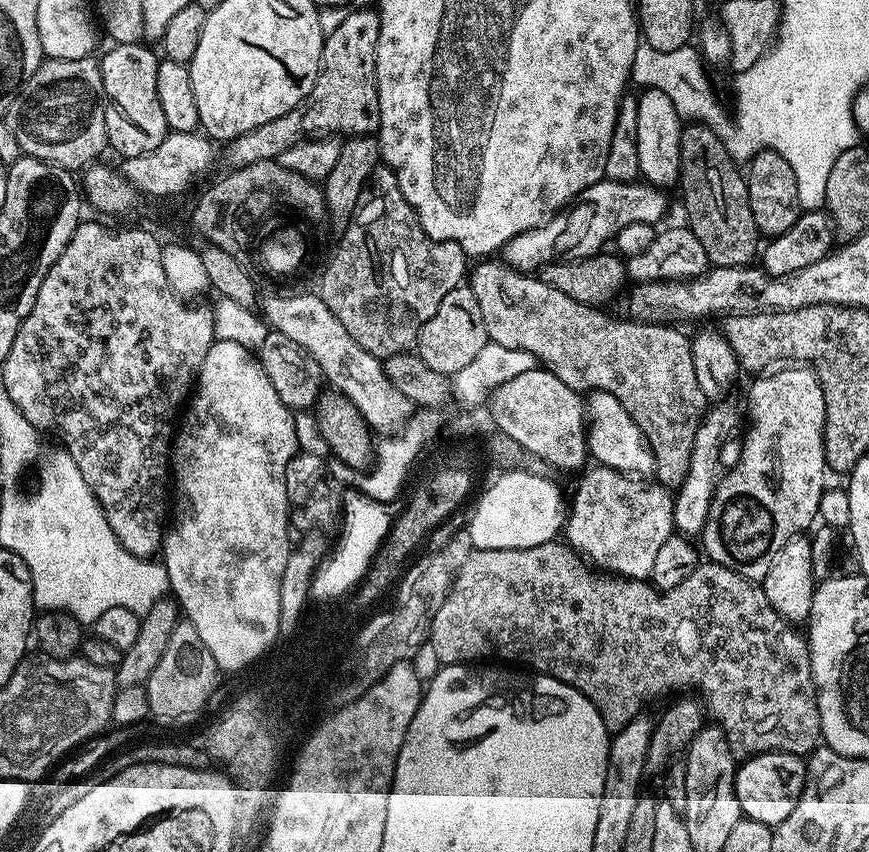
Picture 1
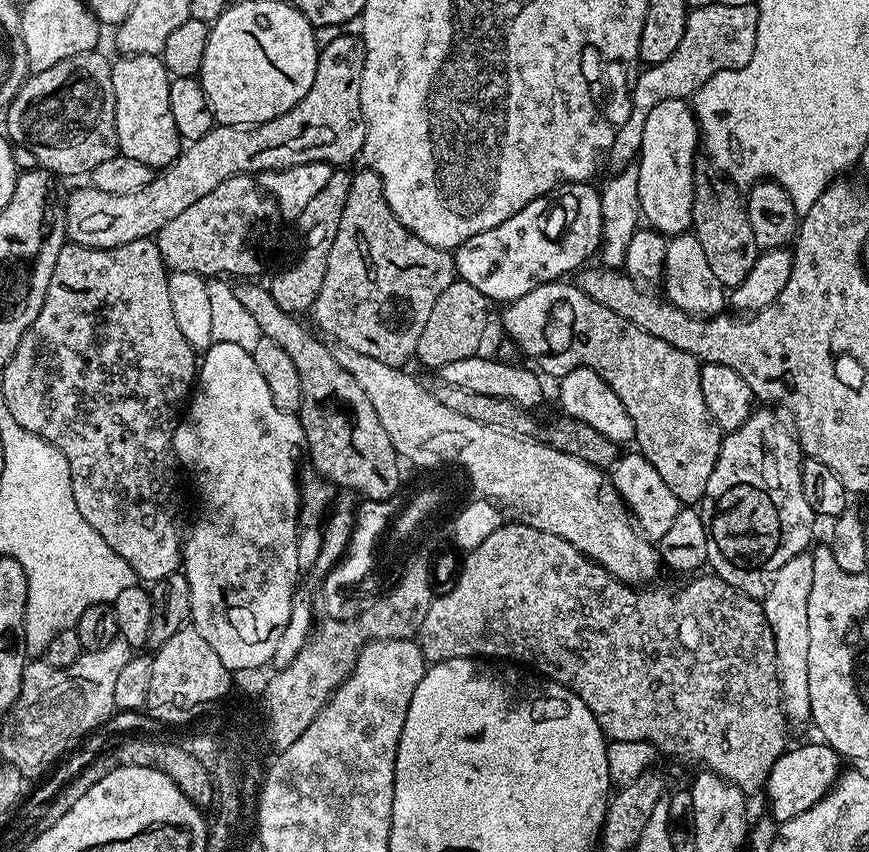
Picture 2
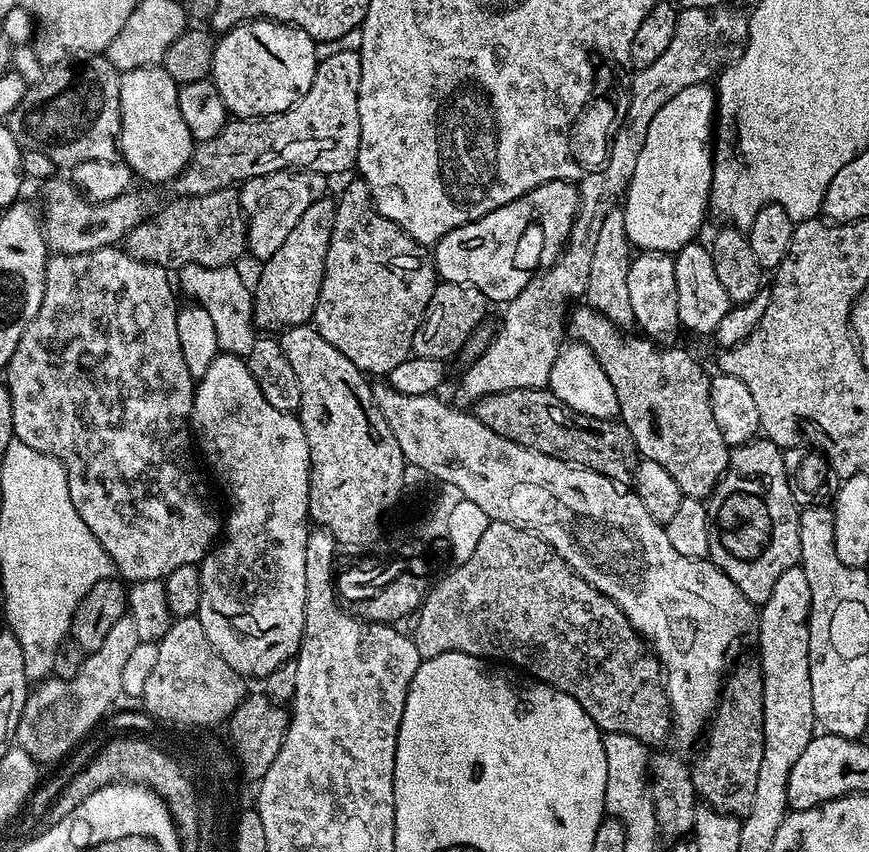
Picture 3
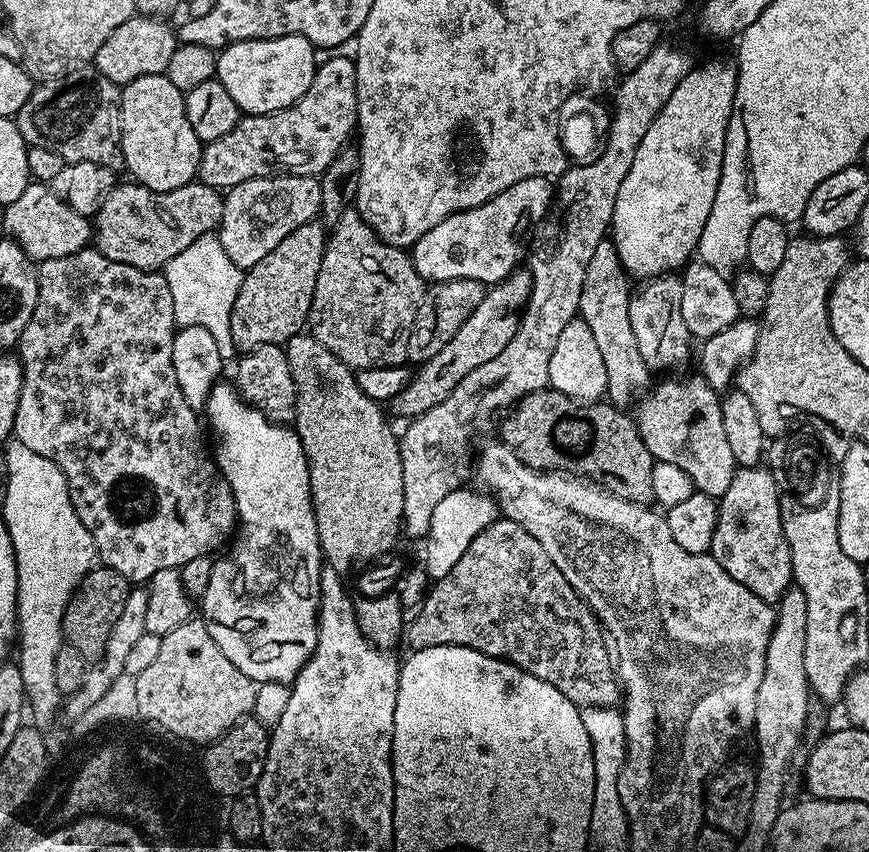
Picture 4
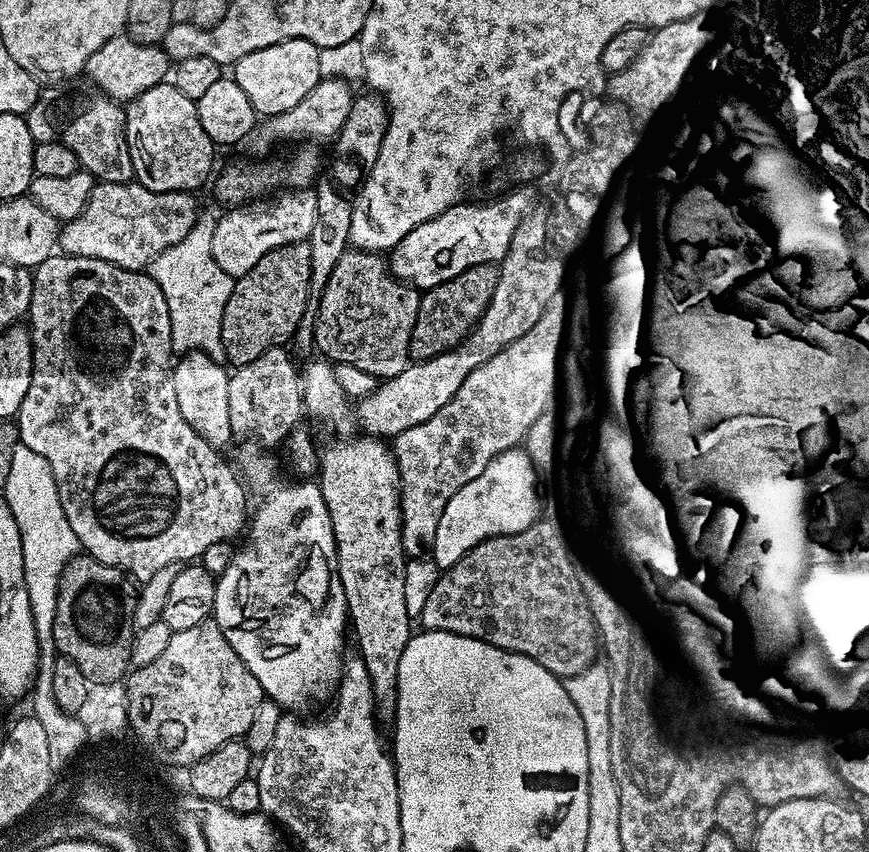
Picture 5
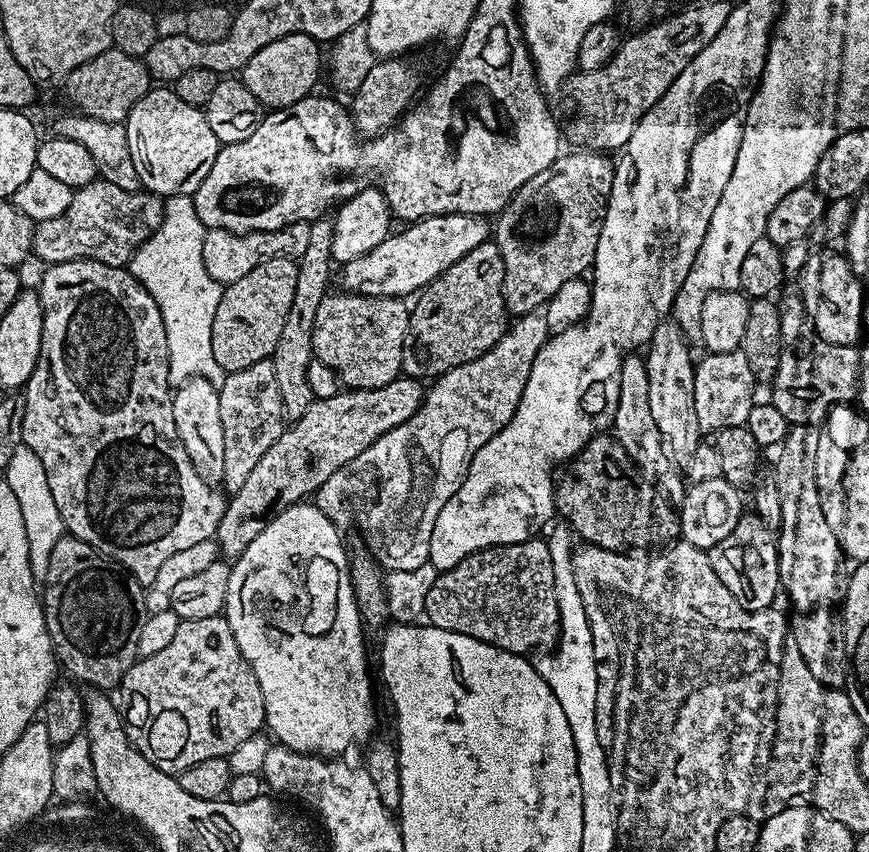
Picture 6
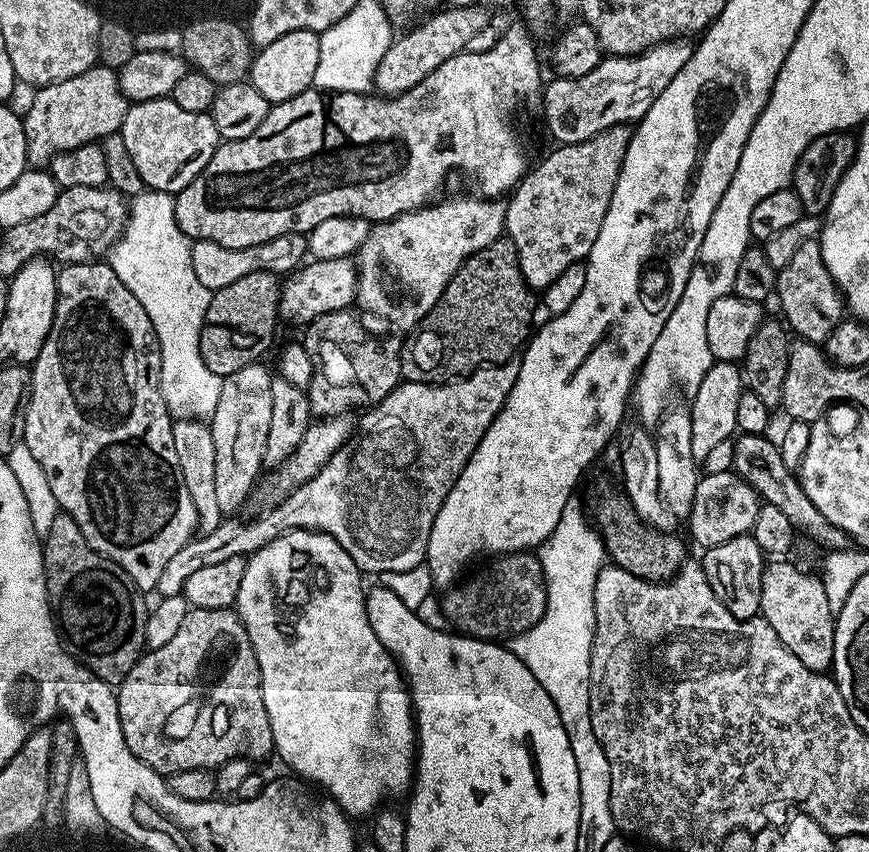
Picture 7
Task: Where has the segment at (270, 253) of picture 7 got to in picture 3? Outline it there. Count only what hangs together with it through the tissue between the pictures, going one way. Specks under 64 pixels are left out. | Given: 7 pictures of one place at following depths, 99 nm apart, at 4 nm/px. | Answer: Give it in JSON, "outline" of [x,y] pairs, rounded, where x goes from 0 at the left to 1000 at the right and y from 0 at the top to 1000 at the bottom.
{"outline":[[[341,200],[313,202],[308,207],[293,207],[275,217],[276,244],[281,248],[281,262],[285,265],[284,295],[296,308],[308,305],[329,284],[334,270],[343,265],[343,256],[352,251],[361,237],[374,234],[379,208],[371,202]]]}

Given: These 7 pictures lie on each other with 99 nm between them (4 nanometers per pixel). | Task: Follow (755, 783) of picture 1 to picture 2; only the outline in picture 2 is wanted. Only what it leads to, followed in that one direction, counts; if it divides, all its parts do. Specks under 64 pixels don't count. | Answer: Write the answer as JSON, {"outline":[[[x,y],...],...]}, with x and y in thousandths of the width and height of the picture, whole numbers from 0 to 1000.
{"outline":[[[947,871],[938,872],[925,873],[922,878],[908,877],[895,890],[895,894],[891,894],[881,921],[884,948],[888,952],[885,953],[887,961],[901,965],[909,960],[918,960],[918,955],[932,951],[932,946],[940,944],[967,914],[969,888],[955,874]]]}

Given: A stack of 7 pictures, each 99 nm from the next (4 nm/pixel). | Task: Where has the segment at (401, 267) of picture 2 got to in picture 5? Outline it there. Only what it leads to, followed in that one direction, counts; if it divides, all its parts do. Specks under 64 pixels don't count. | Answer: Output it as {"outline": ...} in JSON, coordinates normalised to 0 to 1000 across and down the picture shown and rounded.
{"outline":[[[399,293],[386,309],[377,335],[366,347],[368,358],[361,363],[364,372],[362,412],[368,412],[365,414],[379,424],[412,430],[412,434],[419,434],[421,439],[430,439],[434,444],[445,444],[458,439],[472,426],[470,403],[481,369],[483,350],[484,344],[473,333],[466,333],[464,329],[458,329],[449,322],[441,299]]]}

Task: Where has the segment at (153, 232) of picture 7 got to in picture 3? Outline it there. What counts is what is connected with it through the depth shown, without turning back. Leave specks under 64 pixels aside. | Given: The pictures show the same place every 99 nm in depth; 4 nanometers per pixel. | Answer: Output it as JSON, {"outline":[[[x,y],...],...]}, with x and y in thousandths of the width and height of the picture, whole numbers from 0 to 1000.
{"outline":[[[216,310],[213,315],[206,316],[205,338],[208,344],[212,342],[217,347],[215,350],[217,353],[231,357],[237,369],[242,369],[246,387],[251,387],[253,413],[284,420],[292,401],[297,398],[297,390],[292,384],[290,370],[290,343],[287,335],[285,338],[281,335],[280,326],[269,316],[267,312],[243,315],[231,310]]]}

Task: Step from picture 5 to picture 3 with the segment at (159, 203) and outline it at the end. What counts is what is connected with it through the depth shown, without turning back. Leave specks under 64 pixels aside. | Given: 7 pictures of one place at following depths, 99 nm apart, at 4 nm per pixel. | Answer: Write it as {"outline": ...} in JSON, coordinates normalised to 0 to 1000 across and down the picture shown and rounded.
{"outline":[[[270,219],[246,223],[236,230],[198,232],[190,244],[183,244],[143,278],[142,290],[154,303],[194,317],[206,317],[216,310],[257,315],[282,299],[285,265],[281,262],[281,248],[276,244]]]}

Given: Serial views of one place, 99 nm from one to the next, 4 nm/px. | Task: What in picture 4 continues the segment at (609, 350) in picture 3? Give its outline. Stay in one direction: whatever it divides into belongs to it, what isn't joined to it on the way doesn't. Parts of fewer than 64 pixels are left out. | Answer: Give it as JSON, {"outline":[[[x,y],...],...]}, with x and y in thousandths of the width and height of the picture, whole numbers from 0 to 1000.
{"outline":[[[797,439],[792,447],[769,445],[773,444],[761,445],[764,447],[757,453],[755,451],[741,465],[747,464],[738,472],[736,485],[731,485],[732,504],[736,506],[739,519],[743,519],[751,541],[776,542],[776,547],[789,552],[800,576],[826,585],[835,580],[835,575],[840,575],[840,566],[849,552],[845,533],[840,529],[839,521],[835,520],[835,505],[831,501],[830,461],[823,460],[804,439]]]}

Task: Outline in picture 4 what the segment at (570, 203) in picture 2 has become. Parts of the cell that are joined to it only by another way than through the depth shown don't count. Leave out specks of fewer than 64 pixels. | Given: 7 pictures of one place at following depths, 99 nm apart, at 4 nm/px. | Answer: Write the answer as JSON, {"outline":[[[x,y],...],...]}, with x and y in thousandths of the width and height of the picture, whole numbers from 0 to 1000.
{"outline":[[[632,208],[601,209],[601,214],[591,214],[591,218],[578,223],[564,237],[518,251],[499,270],[490,270],[472,292],[474,310],[490,331],[541,326],[558,336],[571,333],[600,313],[603,281],[612,263],[629,251],[634,239],[638,239],[638,216]]]}

